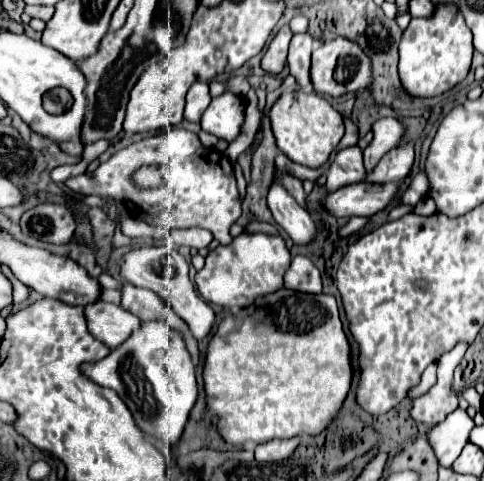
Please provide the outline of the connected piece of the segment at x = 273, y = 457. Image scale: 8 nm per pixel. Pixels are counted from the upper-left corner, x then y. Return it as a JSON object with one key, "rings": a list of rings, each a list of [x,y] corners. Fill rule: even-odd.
{"rings":[[[294,437],[294,439],[274,439],[274,441],[268,441],[268,443],[260,443],[256,447],[256,459],[260,463],[270,463],[270,461],[282,461],[286,459],[288,455],[294,453],[294,449],[298,447],[300,443],[300,437]]]}

